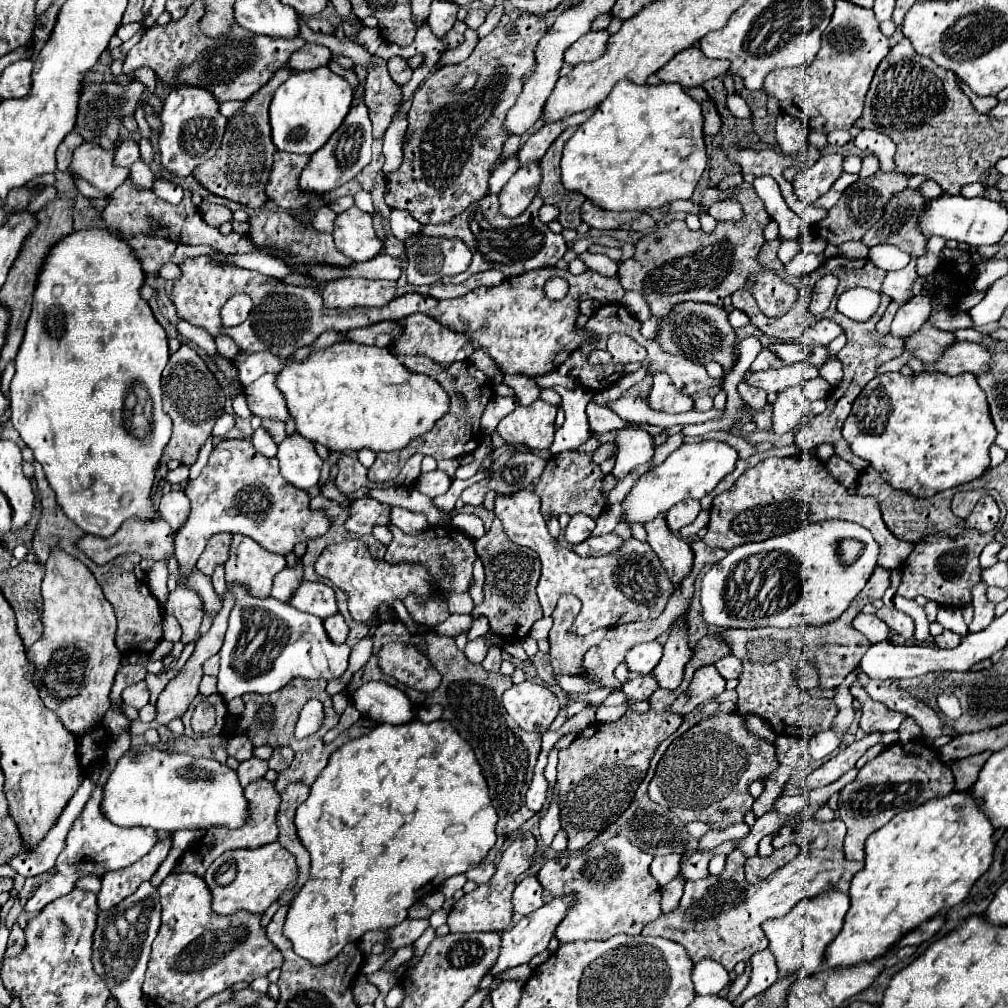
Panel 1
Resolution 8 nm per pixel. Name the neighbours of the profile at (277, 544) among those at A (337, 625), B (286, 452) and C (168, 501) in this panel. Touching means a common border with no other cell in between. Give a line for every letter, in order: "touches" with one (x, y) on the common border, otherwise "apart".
A: apart
B: touches (285, 478)
C: touches (189, 511)

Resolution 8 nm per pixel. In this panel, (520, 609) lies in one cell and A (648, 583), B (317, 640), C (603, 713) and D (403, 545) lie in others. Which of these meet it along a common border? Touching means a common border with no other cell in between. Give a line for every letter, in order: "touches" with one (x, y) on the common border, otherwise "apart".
A: touches (540, 574)
B: apart
C: apart
D: touches (475, 549)

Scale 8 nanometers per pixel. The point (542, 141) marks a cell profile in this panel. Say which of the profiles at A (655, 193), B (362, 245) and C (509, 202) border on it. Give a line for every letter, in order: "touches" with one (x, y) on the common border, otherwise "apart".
A: touches (587, 119)
B: apart
C: touches (528, 163)

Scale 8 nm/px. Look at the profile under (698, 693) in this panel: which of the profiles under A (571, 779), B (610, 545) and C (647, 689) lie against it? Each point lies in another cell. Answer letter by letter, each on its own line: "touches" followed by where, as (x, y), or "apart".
A: touches (685, 689)
B: apart
C: apart

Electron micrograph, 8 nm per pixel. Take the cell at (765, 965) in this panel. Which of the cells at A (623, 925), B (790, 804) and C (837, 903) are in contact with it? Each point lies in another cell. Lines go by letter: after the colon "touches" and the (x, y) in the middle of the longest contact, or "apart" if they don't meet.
A: apart
B: apart
C: touches (774, 959)

